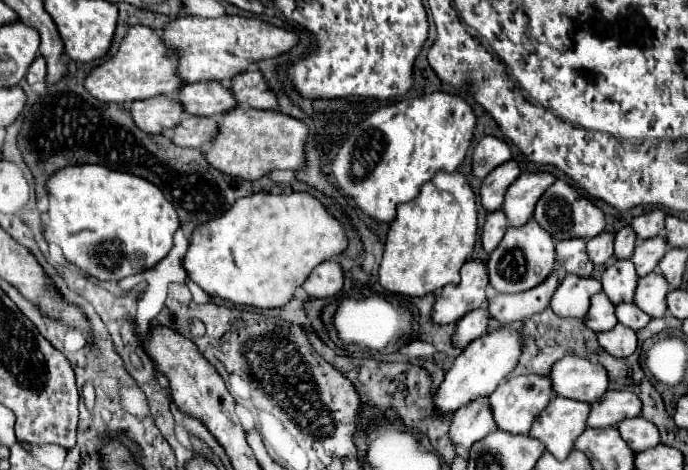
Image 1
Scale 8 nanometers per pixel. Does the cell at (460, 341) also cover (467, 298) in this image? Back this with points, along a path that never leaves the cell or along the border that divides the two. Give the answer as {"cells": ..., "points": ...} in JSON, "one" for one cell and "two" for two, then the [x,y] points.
{"cells":"two","points":[[456,322],[459,321],[461,317],[464,317],[467,313],[469,313],[469,311],[487,305]]}

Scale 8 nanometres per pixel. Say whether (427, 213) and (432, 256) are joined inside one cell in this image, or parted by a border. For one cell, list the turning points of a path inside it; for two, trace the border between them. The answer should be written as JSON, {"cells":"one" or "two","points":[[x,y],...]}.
{"cells":"one","points":[[432,236]]}

